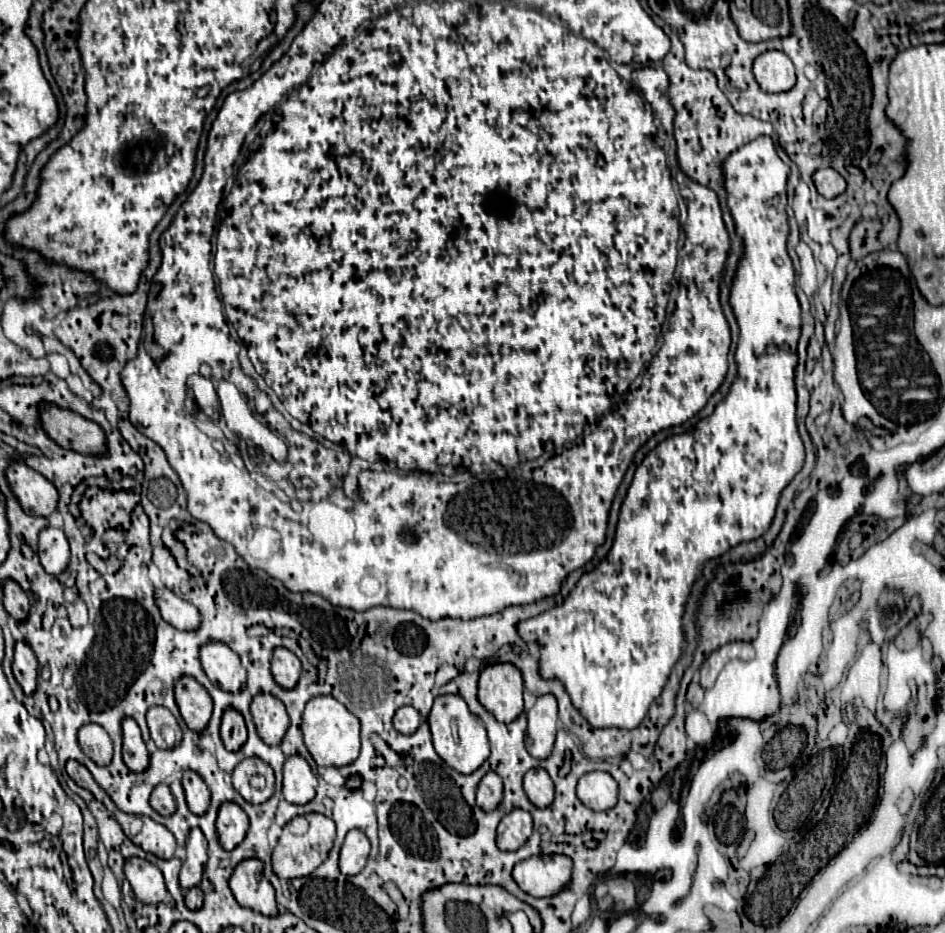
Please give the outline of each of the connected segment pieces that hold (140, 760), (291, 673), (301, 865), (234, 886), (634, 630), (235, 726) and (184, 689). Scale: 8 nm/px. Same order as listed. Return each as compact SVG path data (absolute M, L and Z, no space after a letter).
M133 718L123 720L123 762L133 772L143 772L149 762L149 752L141 738L141 730Z
M275 648L273 660L271 660L271 672L279 686L293 688L301 676L301 662L291 650Z
M311 812L305 818L309 820L307 834L291 836L287 842L277 842L273 850L273 872L279 878L309 876L325 862L333 846L335 822L317 812Z
M247 858L239 862L233 870L231 882L229 882L235 900L265 916L277 914L277 902L275 902L275 890L269 884L269 880L263 876L263 864L257 858Z
M759 136L753 142L741 146L737 152L733 152L727 162L723 164L725 170L725 190L727 190L727 204L729 210L733 214L735 220L735 228L737 234L743 238L745 242L745 256L737 268L735 274L735 282L731 288L731 308L735 312L737 324L739 324L739 344L737 344L737 380L731 386L731 392L715 406L715 412L701 420L695 425L692 431L670 436L667 440L663 440L653 452L649 452L643 460L643 464L637 468L633 482L627 490L627 496L623 500L623 508L619 514L619 524L617 524L617 538L613 542L611 552L607 554L607 558L589 574L583 574L581 580L577 582L575 590L569 594L569 598L561 604L555 606L553 610L547 610L535 618L529 618L525 622L519 624L519 634L523 634L523 640L527 644L537 644L539 646L539 664L541 664L541 674L543 678L559 678L565 684L565 690L571 696L573 706L583 714L583 718L593 726L593 728L637 728L651 702L661 694L667 676L673 668L673 664L679 660L681 650L685 646L683 640L683 632L681 632L681 616L683 616L683 604L687 600L689 588L695 582L695 578L699 576L699 566L709 560L715 558L723 552L727 552L731 546L743 542L743 540L751 540L751 538L759 538L759 534L763 534L763 530L767 530L767 526L771 524L773 516L775 516L775 508L777 508L777 500L781 490L787 486L787 482L791 482L791 478L801 470L803 466L803 442L799 438L797 432L797 416L795 416L795 384L793 384L793 374L795 374L795 366L797 366L797 340L801 335L801 307L795 292L795 270L793 270L793 262L787 254L787 236L789 236L789 222L787 222L787 174L789 174L789 166L777 156L775 146L771 142L769 136Z
M227 708L221 720L221 740L227 750L239 750L247 740L247 728L243 716L235 708Z
M181 676L175 682L175 700L177 700L177 706L181 710L185 724L191 730L199 732L207 726L207 722L211 718L213 702L211 702L211 696L207 694L207 690L203 690L203 686L199 682L195 682L195 678Z

